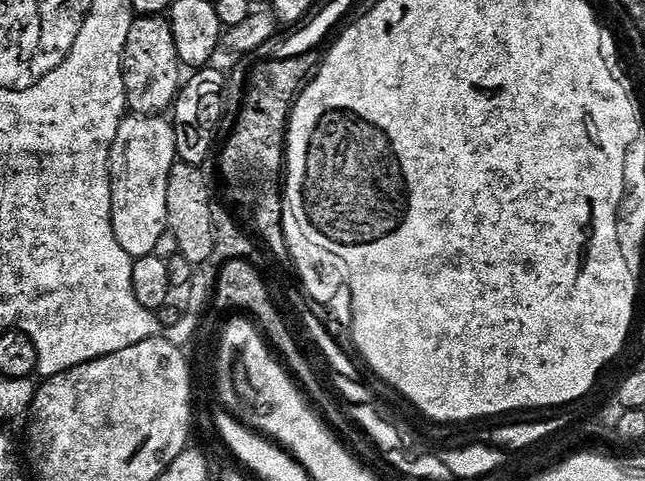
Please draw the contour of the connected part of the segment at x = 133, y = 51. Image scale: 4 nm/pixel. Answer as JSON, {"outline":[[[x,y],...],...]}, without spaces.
{"outline":[[[142,16],[133,19],[130,38],[124,51],[124,85],[129,109],[164,110],[176,103],[182,87],[182,65],[178,46],[174,46],[172,21],[164,16]]]}

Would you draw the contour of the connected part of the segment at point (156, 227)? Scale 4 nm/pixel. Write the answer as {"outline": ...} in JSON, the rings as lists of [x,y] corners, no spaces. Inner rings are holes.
{"outline":[[[128,114],[118,126],[108,159],[112,179],[112,225],[118,246],[133,258],[153,255],[160,239],[168,232],[168,203],[166,190],[170,186],[170,170],[178,162],[176,155],[176,125],[171,119],[163,120],[160,114]]]}

